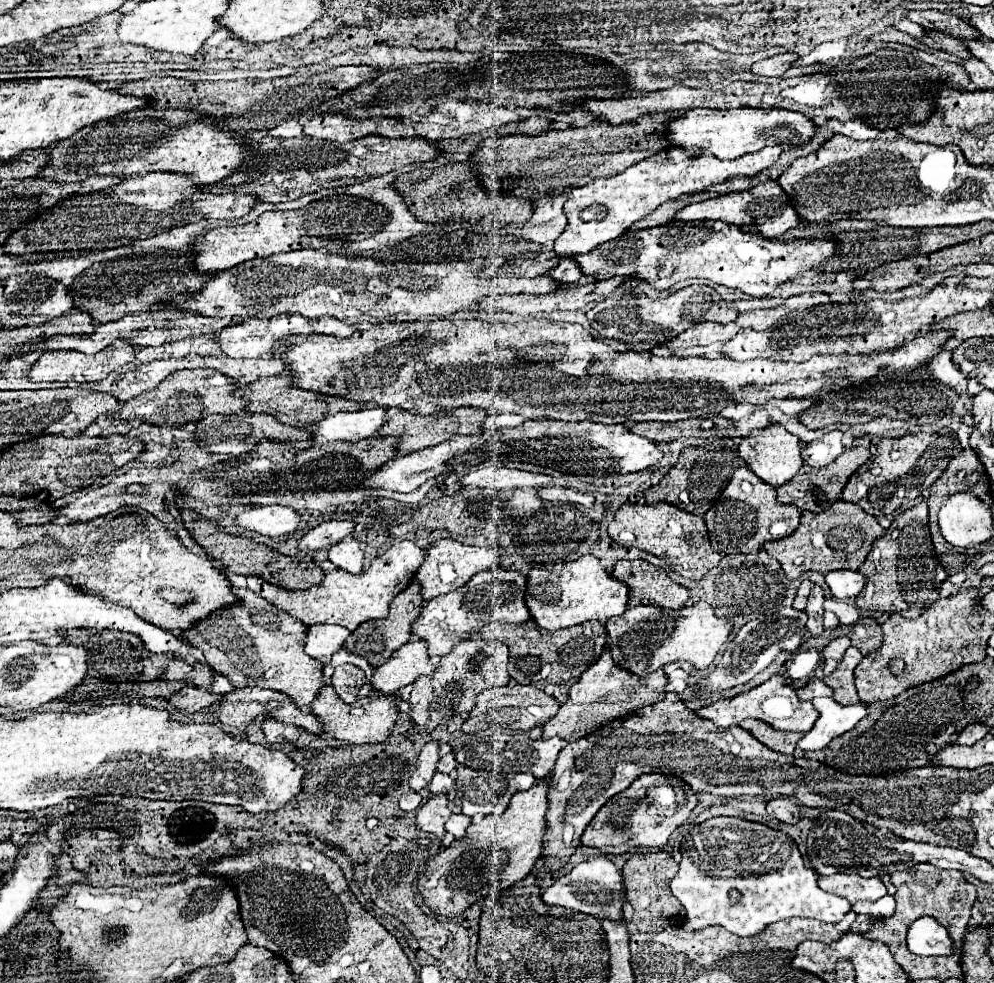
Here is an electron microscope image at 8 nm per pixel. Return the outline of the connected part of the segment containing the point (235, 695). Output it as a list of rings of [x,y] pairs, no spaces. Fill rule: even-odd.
[[[243,687],[243,689],[235,689],[233,693],[223,695],[217,703],[215,703],[215,711],[213,715],[219,719],[219,723],[223,725],[231,725],[231,727],[245,727],[253,721],[263,721],[263,717],[275,717],[275,721],[283,721],[285,725],[297,725],[307,729],[309,733],[321,733],[321,723],[319,719],[315,719],[309,711],[299,709],[285,693],[279,691],[271,691],[271,689],[255,689],[255,687]]]

